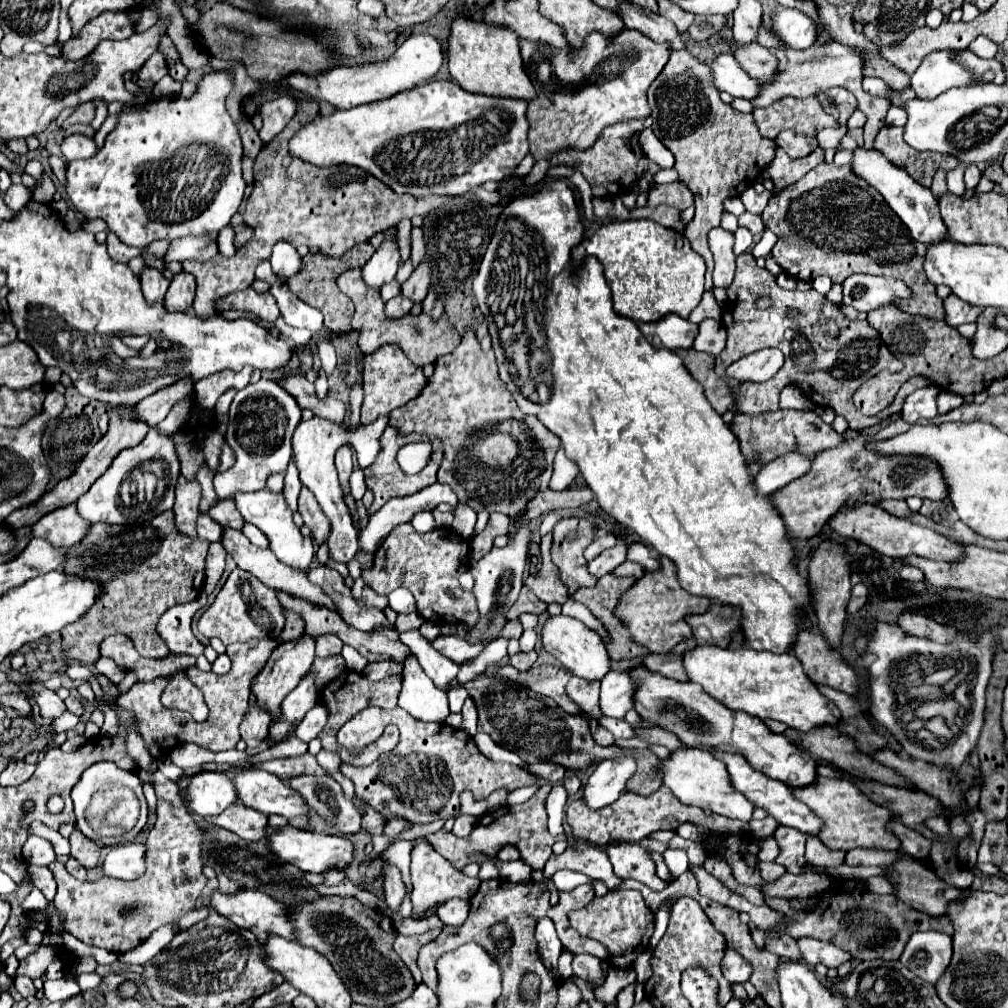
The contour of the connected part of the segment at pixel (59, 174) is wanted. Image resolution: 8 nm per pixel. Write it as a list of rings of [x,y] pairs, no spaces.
[[[49,155],[49,165],[51,165],[55,177],[65,185],[65,163],[63,163],[63,159],[59,159],[55,155]]]

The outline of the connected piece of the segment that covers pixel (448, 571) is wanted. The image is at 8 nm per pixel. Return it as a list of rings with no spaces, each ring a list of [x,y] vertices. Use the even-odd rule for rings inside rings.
[[[411,523],[397,525],[373,559],[373,569],[363,573],[365,583],[377,591],[379,595],[389,595],[397,587],[407,587],[417,601],[419,615],[437,625],[437,617],[449,623],[465,623],[475,625],[477,623],[477,609],[475,609],[475,597],[473,593],[467,593],[459,587],[459,573],[463,573],[469,567],[469,543],[453,535],[451,529],[435,529],[429,533],[417,533]],[[447,589],[451,589],[457,599],[451,599],[447,595]]]

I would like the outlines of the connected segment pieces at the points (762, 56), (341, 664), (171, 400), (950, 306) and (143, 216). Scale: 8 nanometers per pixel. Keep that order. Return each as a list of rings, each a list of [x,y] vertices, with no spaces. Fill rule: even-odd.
[[[761,45],[735,47],[735,57],[741,67],[759,83],[771,83],[777,77],[777,59],[775,53]]]
[[[335,655],[327,659],[315,659],[309,673],[315,673],[315,687],[323,689],[331,679],[341,675],[343,671],[345,671],[345,661],[341,655]]]
[[[181,379],[175,385],[171,385],[167,389],[161,389],[157,393],[145,397],[143,401],[139,401],[133,407],[131,417],[137,419],[137,421],[145,421],[147,425],[153,427],[153,425],[161,423],[167,417],[171,405],[175,405],[179,399],[183,399],[185,395],[189,395],[191,389],[193,389],[193,383]]]
[[[949,295],[945,299],[945,321],[951,323],[953,327],[961,325],[961,323],[973,323],[979,313],[983,309],[981,307],[975,307],[975,305],[969,305],[969,303],[963,303],[957,295]]]
[[[211,71],[207,75],[203,75],[203,79],[199,81],[195,93],[191,97],[167,97],[167,99],[153,99],[147,105],[143,105],[139,111],[131,111],[131,113],[121,113],[121,117],[117,119],[115,129],[107,135],[105,139],[105,147],[91,159],[85,161],[71,161],[67,167],[67,195],[71,199],[71,203],[77,207],[77,211],[81,211],[87,219],[103,219],[109,229],[119,237],[119,241],[123,241],[129,247],[147,247],[151,241],[155,239],[177,239],[183,235],[219,235],[219,231],[229,225],[231,217],[237,213],[241,201],[243,201],[243,193],[245,193],[245,179],[241,175],[241,159],[243,159],[243,145],[241,145],[241,137],[239,137],[239,129],[235,125],[235,121],[231,119],[231,115],[225,109],[225,101],[227,95],[233,91],[233,77],[227,75],[225,71]]]

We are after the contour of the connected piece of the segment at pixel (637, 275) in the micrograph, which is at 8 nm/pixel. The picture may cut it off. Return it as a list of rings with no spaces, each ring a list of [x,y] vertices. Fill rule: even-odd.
[[[629,219],[601,225],[591,237],[583,239],[571,253],[573,267],[581,267],[585,257],[597,257],[603,265],[605,279],[615,297],[615,313],[631,321],[653,323],[669,313],[683,319],[699,305],[703,295],[705,261],[691,249],[685,235],[671,231],[655,221]],[[683,239],[681,249],[677,241]]]

